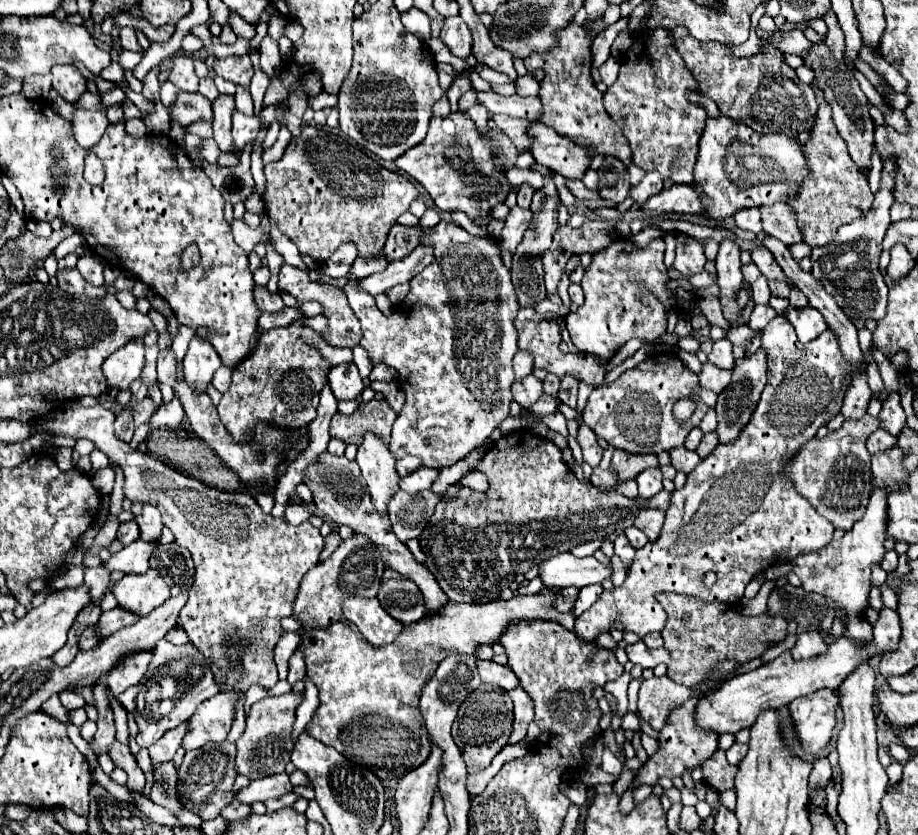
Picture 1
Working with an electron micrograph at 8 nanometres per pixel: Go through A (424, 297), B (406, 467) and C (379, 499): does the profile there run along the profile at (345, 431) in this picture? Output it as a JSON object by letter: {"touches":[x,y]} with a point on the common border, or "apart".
{"A":{"touches":[392,427]},"B":"apart","C":{"touches":[374,435]}}

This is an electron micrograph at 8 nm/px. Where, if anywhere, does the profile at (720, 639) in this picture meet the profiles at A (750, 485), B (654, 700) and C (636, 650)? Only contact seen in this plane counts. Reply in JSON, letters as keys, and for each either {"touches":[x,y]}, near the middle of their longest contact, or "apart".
{"A":{"touches":[688,595]},"B":{"touches":[678,683]},"C":{"touches":[668,653]}}

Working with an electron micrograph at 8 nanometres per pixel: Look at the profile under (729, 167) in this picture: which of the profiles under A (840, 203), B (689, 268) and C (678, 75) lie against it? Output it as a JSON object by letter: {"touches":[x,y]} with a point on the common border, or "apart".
{"A":{"touches":[806,176]},"B":"apart","C":{"touches":[697,150]}}

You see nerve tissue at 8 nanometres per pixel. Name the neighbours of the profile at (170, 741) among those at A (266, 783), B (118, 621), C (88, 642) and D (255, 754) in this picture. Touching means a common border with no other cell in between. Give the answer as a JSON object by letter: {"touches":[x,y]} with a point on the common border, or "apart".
{"A":"apart","B":"apart","C":"apart","D":"apart"}

